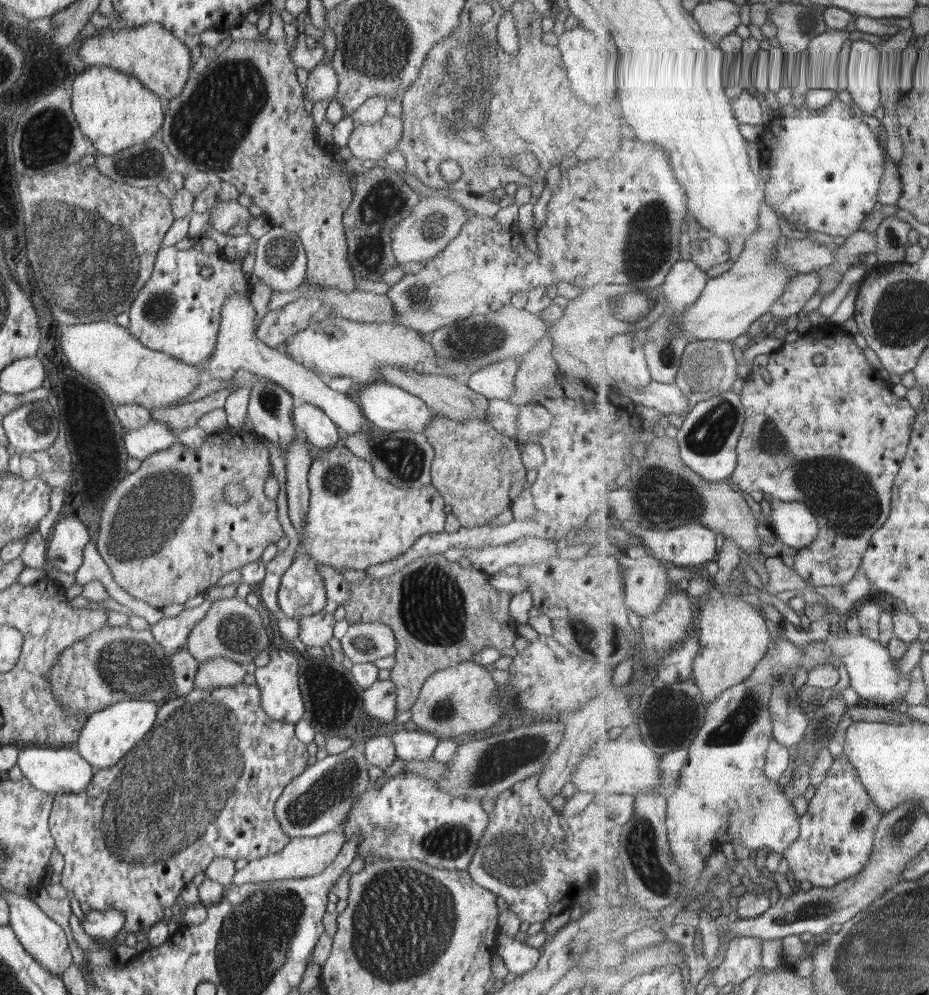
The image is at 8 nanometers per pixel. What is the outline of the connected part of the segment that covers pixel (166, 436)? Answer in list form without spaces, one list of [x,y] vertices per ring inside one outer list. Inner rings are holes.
[[[154,419],[144,427],[128,431],[123,438],[125,453],[130,458],[138,458],[142,462],[155,452],[170,447],[177,440],[172,427]]]

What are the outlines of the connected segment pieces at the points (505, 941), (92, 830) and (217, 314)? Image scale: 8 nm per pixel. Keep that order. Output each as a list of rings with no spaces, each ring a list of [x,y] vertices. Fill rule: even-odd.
[[[500,933],[496,954],[502,956],[509,972],[521,976],[536,967],[541,950],[532,947],[529,941],[519,941]]]
[[[240,683],[211,690],[201,690],[195,687],[183,697],[171,698],[166,701],[166,706],[160,705],[155,726],[149,734],[144,736],[140,744],[136,744],[131,751],[128,751],[122,760],[119,760],[113,767],[96,770],[91,783],[82,792],[65,792],[55,795],[48,826],[55,846],[65,862],[61,886],[66,888],[67,893],[72,894],[78,902],[88,904],[92,910],[114,909],[114,911],[124,913],[125,923],[121,928],[122,932],[137,934],[142,928],[150,928],[153,924],[163,921],[165,908],[172,908],[187,884],[192,883],[197,874],[204,873],[214,859],[226,857],[234,862],[240,859],[250,862],[277,854],[288,845],[290,838],[280,827],[274,807],[284,787],[296,776],[300,776],[300,773],[304,772],[307,767],[309,754],[306,748],[307,744],[301,742],[294,734],[294,724],[273,721],[265,713],[261,707],[260,689],[257,685]]]
[[[174,245],[162,246],[157,252],[153,273],[129,308],[128,330],[146,348],[164,352],[188,366],[208,361],[212,350],[216,349],[226,299],[235,292],[250,296],[252,284],[243,275],[242,265],[240,261],[221,256],[219,251],[207,254],[194,248],[178,250]],[[205,266],[212,268],[212,273],[206,277],[200,275]]]

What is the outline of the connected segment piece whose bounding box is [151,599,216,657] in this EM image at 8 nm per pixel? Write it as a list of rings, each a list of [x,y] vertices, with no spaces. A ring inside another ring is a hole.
[[[205,600],[197,607],[184,609],[175,617],[163,617],[152,625],[153,638],[163,646],[167,657],[171,657],[180,647],[186,646],[186,639],[188,639],[193,626],[196,626],[197,621],[209,611],[214,601],[216,600]]]

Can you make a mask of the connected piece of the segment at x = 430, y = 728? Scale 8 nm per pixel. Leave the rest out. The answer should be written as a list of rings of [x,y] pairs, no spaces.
[[[462,661],[433,672],[421,686],[412,712],[410,725],[417,730],[433,733],[439,738],[451,738],[490,728],[504,714],[495,700],[498,689],[486,667],[472,661]]]

